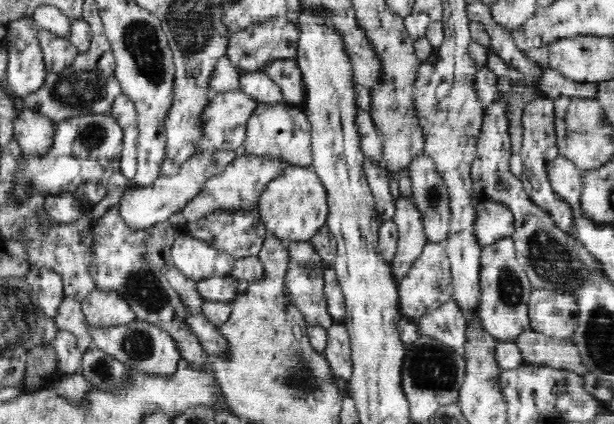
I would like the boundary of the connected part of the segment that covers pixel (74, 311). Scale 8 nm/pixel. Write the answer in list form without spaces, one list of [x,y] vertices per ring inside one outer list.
[[[64,297],[54,318],[59,329],[70,330],[76,336],[78,348],[83,354],[92,347],[93,339],[85,324],[81,302],[73,297]]]

